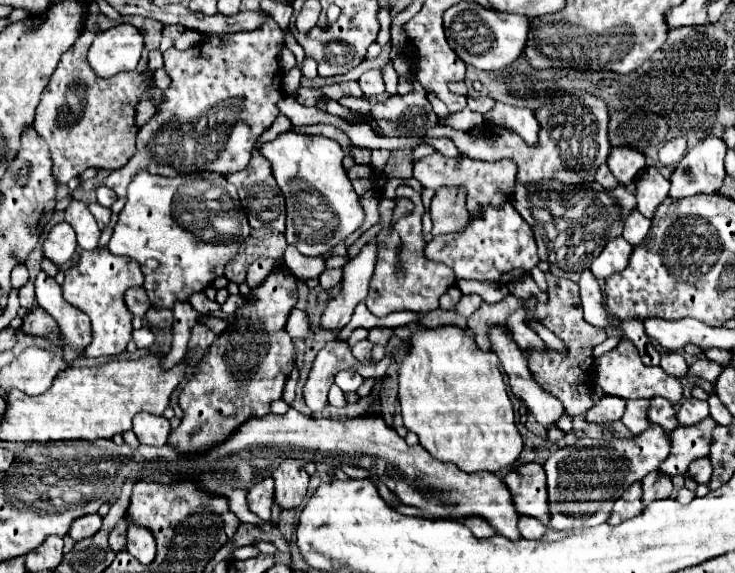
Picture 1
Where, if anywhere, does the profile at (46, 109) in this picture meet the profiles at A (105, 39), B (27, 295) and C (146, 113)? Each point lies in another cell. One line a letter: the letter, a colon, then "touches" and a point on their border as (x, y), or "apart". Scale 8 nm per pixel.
A: touches (97, 74)
B: apart
C: touches (137, 107)

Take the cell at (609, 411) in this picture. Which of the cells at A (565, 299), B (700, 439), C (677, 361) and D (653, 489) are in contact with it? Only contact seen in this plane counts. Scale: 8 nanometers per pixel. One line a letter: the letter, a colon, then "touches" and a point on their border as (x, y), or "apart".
A: touches (589, 410)
B: apart
C: apart
D: apart

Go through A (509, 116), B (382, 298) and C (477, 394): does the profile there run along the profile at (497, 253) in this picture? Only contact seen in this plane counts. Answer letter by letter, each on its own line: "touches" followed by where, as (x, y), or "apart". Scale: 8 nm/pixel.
A: apart
B: touches (438, 262)
C: apart

